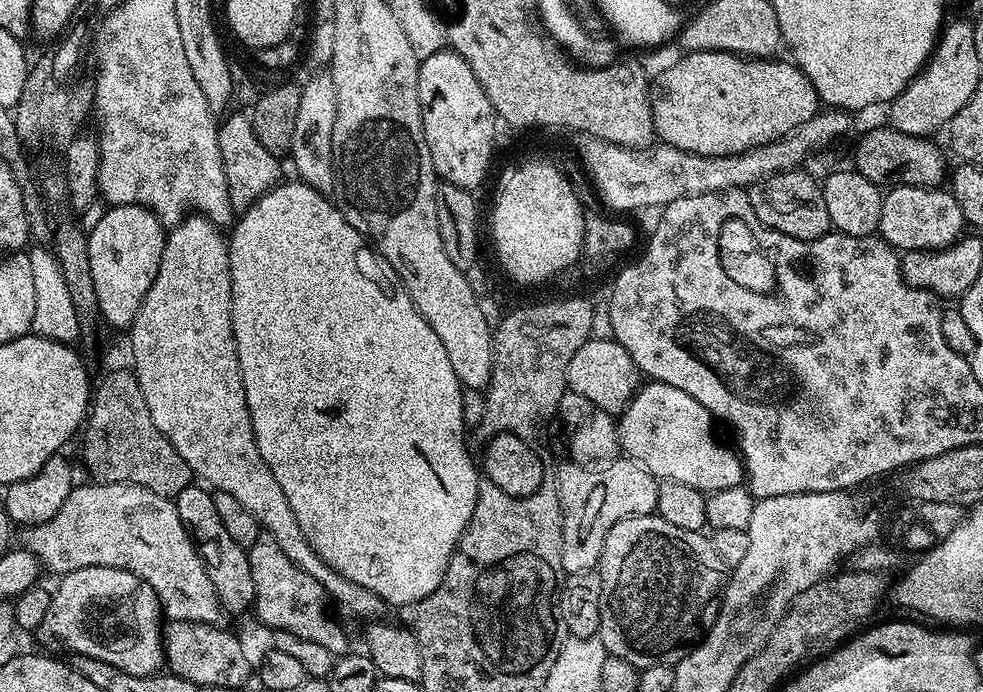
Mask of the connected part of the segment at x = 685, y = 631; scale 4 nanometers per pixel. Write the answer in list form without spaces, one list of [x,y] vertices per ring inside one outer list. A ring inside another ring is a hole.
[[[653,514],[631,516],[613,526],[604,539],[598,575],[602,582],[598,633],[602,646],[609,657],[624,659],[643,670],[655,664],[674,666],[703,640],[714,605],[724,590],[726,566],[704,532],[678,530],[678,526],[670,526],[670,522]]]

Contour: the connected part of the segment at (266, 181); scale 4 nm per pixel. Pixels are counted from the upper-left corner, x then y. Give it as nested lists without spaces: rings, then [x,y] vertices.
[[[228,114],[218,124],[218,150],[222,154],[222,166],[228,183],[230,206],[233,213],[242,214],[258,198],[262,198],[271,188],[281,183],[281,161],[262,142],[258,142],[258,134],[254,134],[252,121],[247,115],[232,116]]]

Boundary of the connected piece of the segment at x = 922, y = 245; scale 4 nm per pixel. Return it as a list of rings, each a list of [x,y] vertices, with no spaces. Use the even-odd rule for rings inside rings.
[[[897,184],[883,193],[882,214],[878,235],[892,248],[901,253],[910,250],[939,251],[948,248],[966,232],[966,221],[962,206],[954,199],[951,191],[939,188],[919,188]]]

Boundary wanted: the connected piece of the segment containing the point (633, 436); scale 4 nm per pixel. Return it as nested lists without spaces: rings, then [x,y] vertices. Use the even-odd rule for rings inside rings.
[[[657,380],[644,382],[619,413],[620,447],[627,459],[636,460],[660,480],[686,482],[686,486],[694,486],[705,494],[741,487],[746,480],[743,459],[716,440],[712,424],[714,417],[678,386]]]

